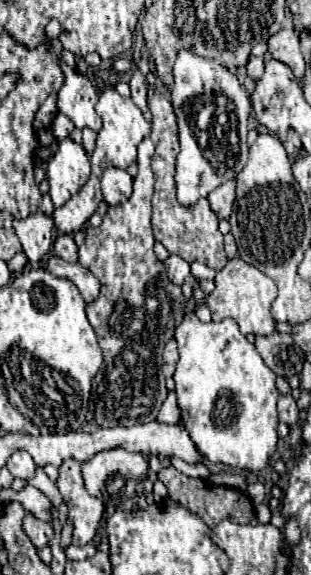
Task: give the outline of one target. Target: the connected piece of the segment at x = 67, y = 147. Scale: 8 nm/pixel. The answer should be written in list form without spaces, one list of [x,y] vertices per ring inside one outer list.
[[[70,138],[58,142],[58,150],[48,162],[46,178],[50,182],[50,196],[54,206],[64,206],[90,176],[90,160],[82,144]]]

